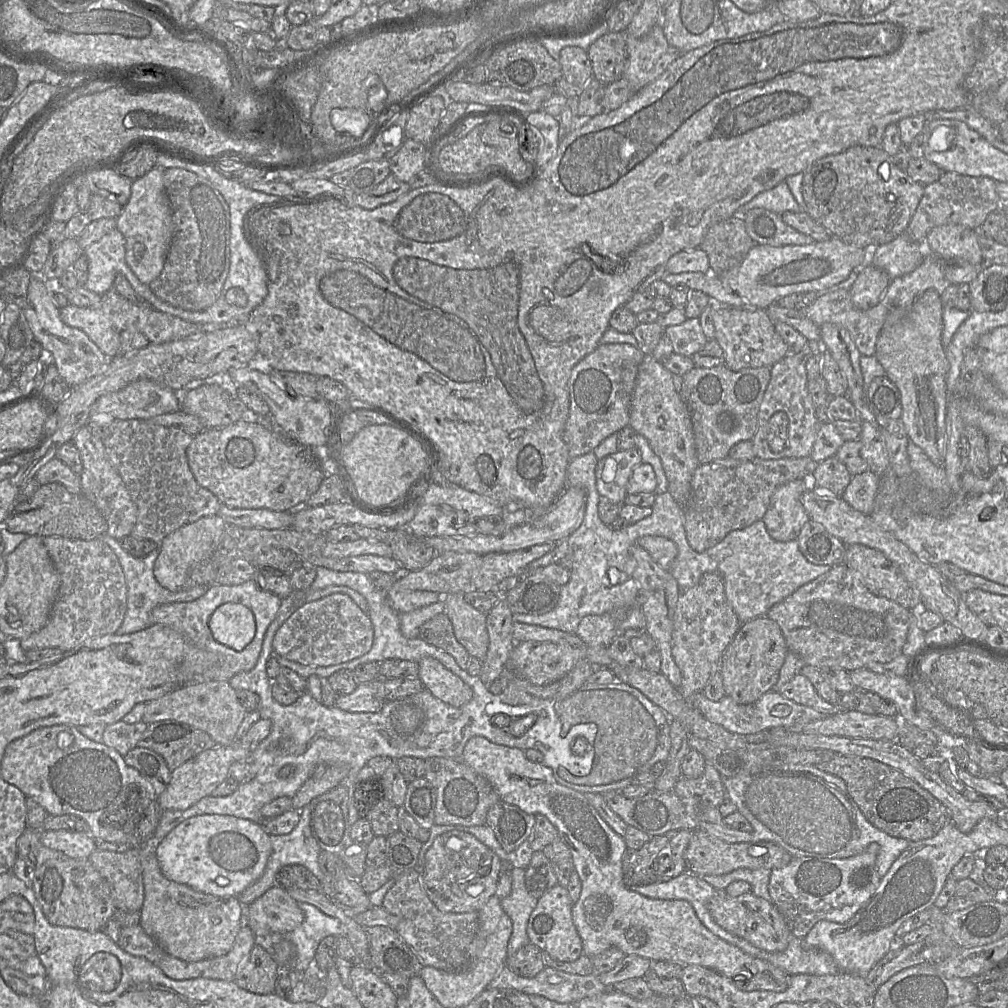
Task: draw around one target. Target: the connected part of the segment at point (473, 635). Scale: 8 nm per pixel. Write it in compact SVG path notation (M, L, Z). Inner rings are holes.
M462 593L443 596L445 612L453 625L458 642L465 647L470 656L484 662L488 646L487 614L467 603Z

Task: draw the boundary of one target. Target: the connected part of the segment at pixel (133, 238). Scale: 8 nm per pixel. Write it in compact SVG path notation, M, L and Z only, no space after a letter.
M154 167L132 181L130 198L116 221L116 228L126 241L126 262L146 285L161 274L174 234L172 209L163 183L164 169L167 168Z

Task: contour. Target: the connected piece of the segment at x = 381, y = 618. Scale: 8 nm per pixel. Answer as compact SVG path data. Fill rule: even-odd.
M316 567L316 577L309 589L321 590L328 586L349 587L361 594L366 599L369 606L369 619L371 620L374 629L374 638L371 649L368 653L362 655L361 657L358 657L348 662L327 667L317 667L299 664L297 662L290 661L273 651L271 657L274 657L278 661L280 666L293 670L304 679L309 678L311 675L317 675L328 679L330 675L339 670L354 671L357 666L369 662L381 663L382 661L388 659L401 659L418 663L421 659L425 657L432 657L441 662L447 669L449 669L455 675L458 676L459 674L460 676L463 676L464 670L460 668L456 660L450 654L433 645L424 642L419 637L408 639L402 634L400 629L400 614L397 613L391 607L387 598L387 592L381 591L376 588L371 583L368 574L360 572L338 572L324 567Z

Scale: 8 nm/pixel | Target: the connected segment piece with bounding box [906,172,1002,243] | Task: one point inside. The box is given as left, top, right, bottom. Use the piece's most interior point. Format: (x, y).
(954, 199)

